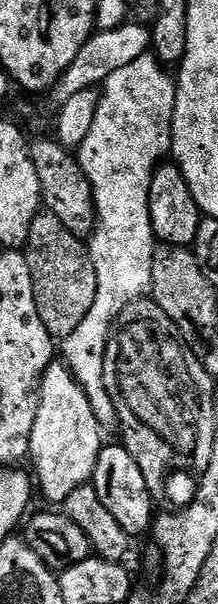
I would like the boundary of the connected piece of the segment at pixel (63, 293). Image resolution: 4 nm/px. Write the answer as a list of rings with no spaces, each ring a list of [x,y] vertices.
[[[41,212],[36,215],[34,221],[30,224],[30,236],[27,244],[22,247],[22,253],[26,264],[30,268],[30,280],[34,288],[34,304],[38,308],[38,316],[42,324],[46,324],[46,332],[52,334],[53,339],[63,340],[86,320],[86,312],[94,304],[96,295],[96,273],[89,247],[81,239],[73,236],[58,220],[58,216]]]

